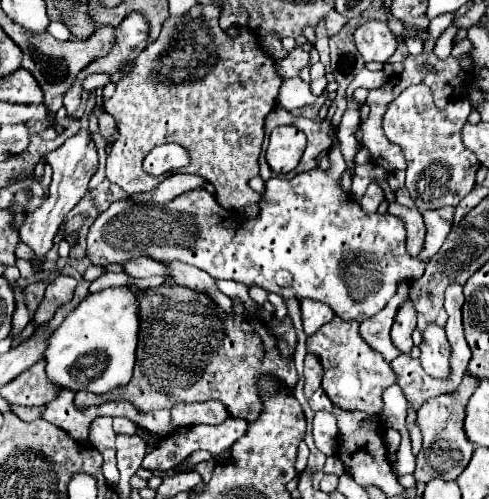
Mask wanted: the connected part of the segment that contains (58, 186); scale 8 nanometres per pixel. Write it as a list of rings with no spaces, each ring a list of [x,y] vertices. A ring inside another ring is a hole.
[[[81,128],[79,134],[75,134],[63,146],[59,146],[57,150],[53,150],[53,152],[49,152],[45,156],[47,162],[53,168],[49,198],[35,212],[27,214],[27,220],[23,222],[23,228],[19,230],[21,240],[35,250],[35,258],[31,260],[35,268],[37,268],[37,262],[41,258],[45,258],[47,250],[53,246],[53,238],[55,238],[55,234],[59,230],[59,224],[63,222],[63,216],[85,196],[87,184],[89,184],[89,180],[93,178],[93,174],[99,168],[99,152],[97,152],[97,146],[95,146],[95,142],[91,137],[91,132],[88,129]]]

